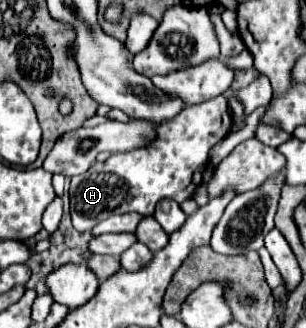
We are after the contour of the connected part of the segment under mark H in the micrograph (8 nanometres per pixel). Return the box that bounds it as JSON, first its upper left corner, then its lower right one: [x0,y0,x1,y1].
[70,96,232,232]

